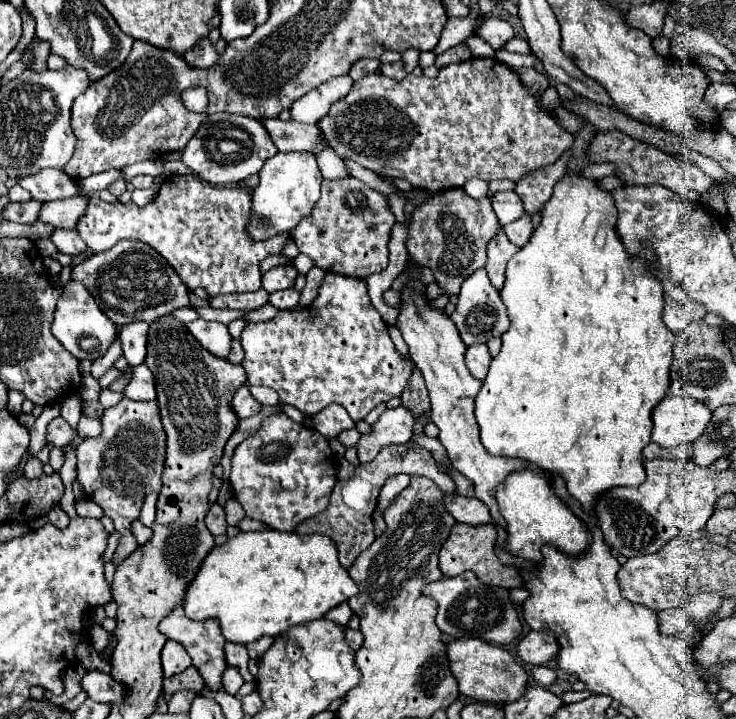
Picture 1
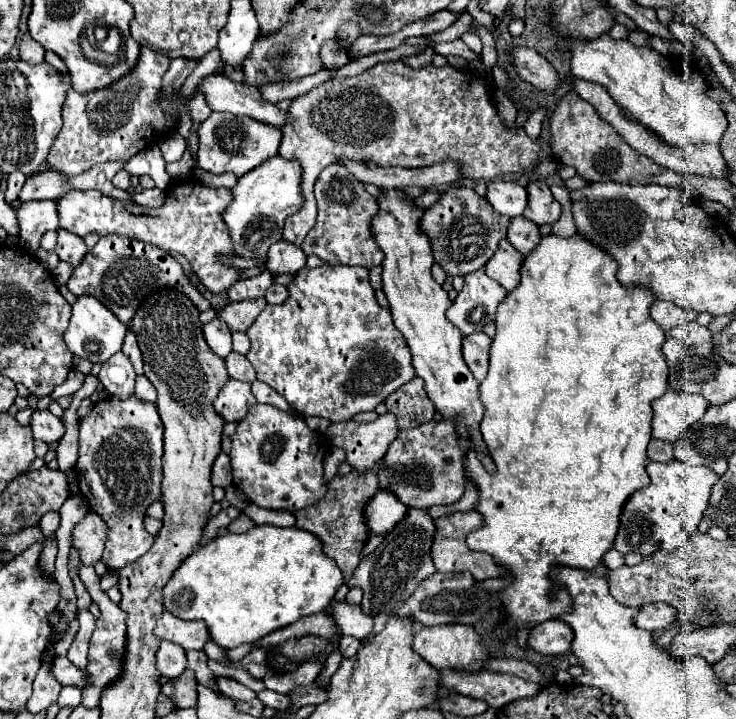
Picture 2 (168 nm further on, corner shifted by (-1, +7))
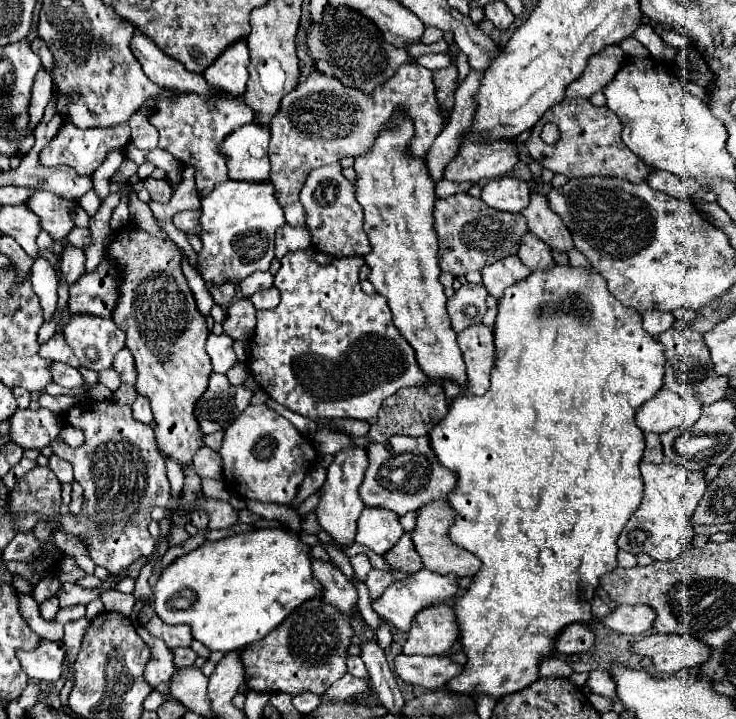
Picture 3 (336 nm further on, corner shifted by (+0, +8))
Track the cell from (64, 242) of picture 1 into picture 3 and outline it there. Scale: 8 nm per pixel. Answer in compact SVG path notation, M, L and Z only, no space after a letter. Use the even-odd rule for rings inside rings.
M70 244L64 246L62 250L62 272L68 284L76 282L80 278L80 274L84 272L84 262L86 262L86 254L80 248L74 248Z

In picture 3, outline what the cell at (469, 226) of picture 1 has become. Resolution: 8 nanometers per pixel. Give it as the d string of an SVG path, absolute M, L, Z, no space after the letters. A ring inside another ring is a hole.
M466 192L454 194L454 196L444 198L444 200L436 200L434 228L436 228L436 234L438 234L438 246L440 246L440 252L438 252L440 270L442 272L450 272L452 276L466 276L468 272L482 270L484 266L490 266L490 264L494 264L500 258L516 254L518 252L518 242L520 242L522 234L526 234L526 230L528 230L526 218L522 214L492 210L480 198L472 198Z

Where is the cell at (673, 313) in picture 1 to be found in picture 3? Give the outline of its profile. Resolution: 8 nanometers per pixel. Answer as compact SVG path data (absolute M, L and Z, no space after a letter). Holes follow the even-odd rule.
M646 310L646 312L642 312L642 320L644 320L644 330L646 330L648 334L656 336L656 334L672 328L672 324L674 324L676 318L674 318L674 314L670 314L670 312Z

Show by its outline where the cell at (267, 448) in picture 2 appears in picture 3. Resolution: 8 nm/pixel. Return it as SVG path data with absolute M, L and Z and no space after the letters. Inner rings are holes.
M250 404L226 430L220 456L230 492L248 500L290 504L298 496L298 488L316 462L318 452L312 440L300 434L286 418L266 404Z

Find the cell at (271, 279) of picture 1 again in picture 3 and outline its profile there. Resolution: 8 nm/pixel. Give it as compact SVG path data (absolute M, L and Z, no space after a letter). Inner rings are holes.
M282 226L276 234L276 258L282 260L290 252L308 250L312 246L308 228L294 228L294 226Z

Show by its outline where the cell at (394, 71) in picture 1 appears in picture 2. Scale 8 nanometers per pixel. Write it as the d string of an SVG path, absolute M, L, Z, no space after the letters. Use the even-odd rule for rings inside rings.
M427 47L427 49L423 49L423 51L421 51L421 53L417 53L417 55L403 57L401 61L403 61L403 63L407 63L409 67L413 67L413 69L419 69L419 67L429 65L429 63L431 63L431 59L433 59L433 55L435 55L435 47Z

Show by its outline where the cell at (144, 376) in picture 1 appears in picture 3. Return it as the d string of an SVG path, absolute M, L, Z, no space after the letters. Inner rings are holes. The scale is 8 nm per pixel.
M140 394L136 396L134 404L132 404L132 412L134 412L134 418L144 422L144 424L150 424L152 422L152 410L150 410L150 400L148 398L142 398Z

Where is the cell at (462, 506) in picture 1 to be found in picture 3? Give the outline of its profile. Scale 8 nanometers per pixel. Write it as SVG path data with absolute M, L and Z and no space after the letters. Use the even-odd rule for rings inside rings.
M398 434L394 438L388 438L384 444L370 442L368 460L370 460L370 466L360 486L360 498L364 500L366 506L388 508L398 516L410 510L420 510L422 506L434 500L446 500L450 490L454 490L456 486L454 472L446 470L438 462L428 436L410 438L410 436Z

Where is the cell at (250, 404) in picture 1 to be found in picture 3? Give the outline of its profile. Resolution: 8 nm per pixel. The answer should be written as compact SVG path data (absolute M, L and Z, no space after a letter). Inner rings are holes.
M212 374L208 390L196 404L196 418L204 434L226 430L230 422L250 404L252 392L246 386L232 386L226 374Z

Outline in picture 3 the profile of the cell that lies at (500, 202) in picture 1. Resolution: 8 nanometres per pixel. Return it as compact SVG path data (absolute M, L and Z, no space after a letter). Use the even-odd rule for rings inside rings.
M502 176L482 186L482 200L494 210L520 212L530 202L530 188L518 178Z

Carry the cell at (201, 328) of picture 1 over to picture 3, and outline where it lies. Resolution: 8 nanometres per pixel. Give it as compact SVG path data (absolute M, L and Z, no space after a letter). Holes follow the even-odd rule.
M210 334L206 340L206 352L214 364L214 372L222 372L226 374L238 360L236 354L232 350L232 338L228 334Z

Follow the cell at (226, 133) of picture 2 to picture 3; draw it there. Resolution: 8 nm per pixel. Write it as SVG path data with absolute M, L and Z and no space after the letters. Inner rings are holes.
M246 124L230 132L220 146L220 154L226 158L228 176L232 180L248 182L266 180L270 174L270 160L266 154L268 144L270 126Z

